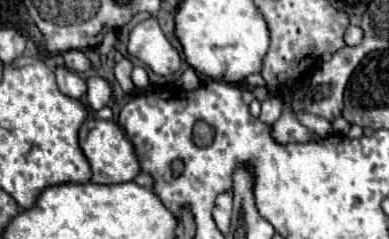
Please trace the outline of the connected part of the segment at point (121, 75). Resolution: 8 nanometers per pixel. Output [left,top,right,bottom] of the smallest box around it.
[114,59,132,87]

